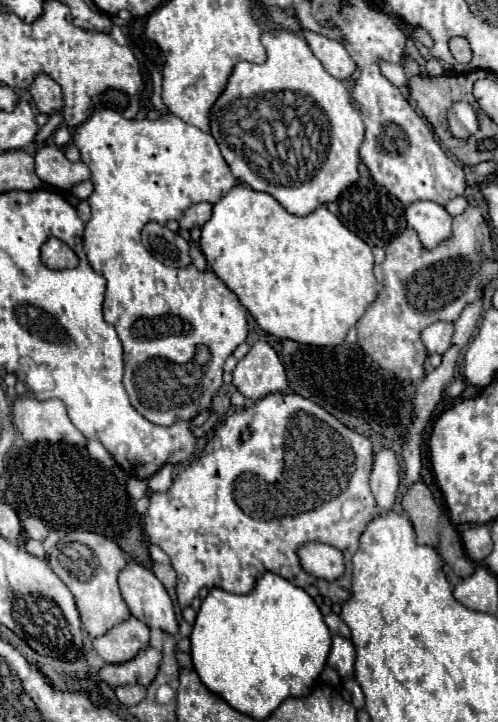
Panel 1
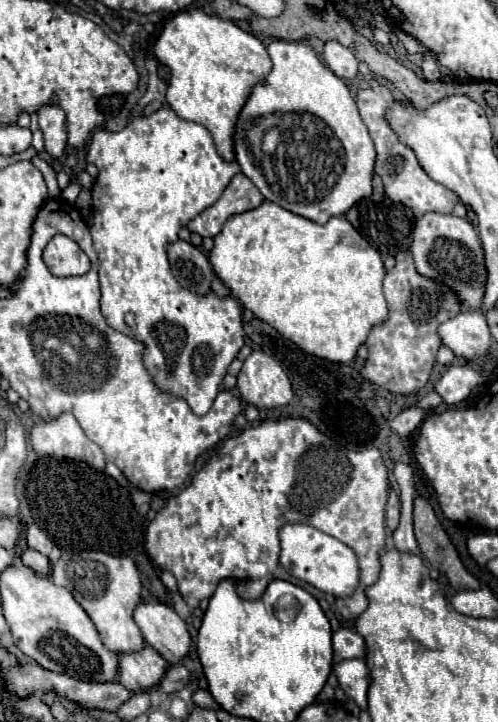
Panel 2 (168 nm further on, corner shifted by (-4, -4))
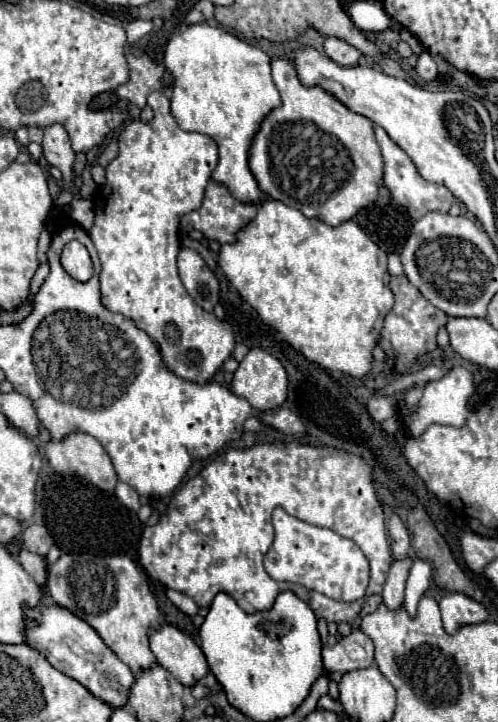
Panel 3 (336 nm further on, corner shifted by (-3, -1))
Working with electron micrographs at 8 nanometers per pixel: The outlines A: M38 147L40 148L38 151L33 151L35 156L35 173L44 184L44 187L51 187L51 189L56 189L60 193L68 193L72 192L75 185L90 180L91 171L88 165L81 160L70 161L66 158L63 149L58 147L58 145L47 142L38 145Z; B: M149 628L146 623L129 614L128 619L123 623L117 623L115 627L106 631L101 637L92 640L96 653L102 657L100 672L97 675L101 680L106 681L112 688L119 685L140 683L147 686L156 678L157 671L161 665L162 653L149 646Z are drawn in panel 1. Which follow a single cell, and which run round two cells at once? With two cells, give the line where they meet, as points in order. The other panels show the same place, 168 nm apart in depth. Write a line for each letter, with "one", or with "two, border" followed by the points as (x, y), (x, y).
A: one
B: two, border (148, 646), (140, 648), (127, 660), (102, 664)

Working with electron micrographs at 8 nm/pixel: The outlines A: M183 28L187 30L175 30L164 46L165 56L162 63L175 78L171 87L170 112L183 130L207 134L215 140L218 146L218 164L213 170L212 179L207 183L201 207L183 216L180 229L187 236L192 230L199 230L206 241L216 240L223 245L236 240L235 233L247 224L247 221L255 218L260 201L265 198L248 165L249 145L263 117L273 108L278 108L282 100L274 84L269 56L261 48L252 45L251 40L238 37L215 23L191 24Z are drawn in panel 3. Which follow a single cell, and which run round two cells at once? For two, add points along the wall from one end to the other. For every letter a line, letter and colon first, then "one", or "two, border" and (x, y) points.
A: two, border (212, 179), (222, 183), (241, 201), (259, 203)

